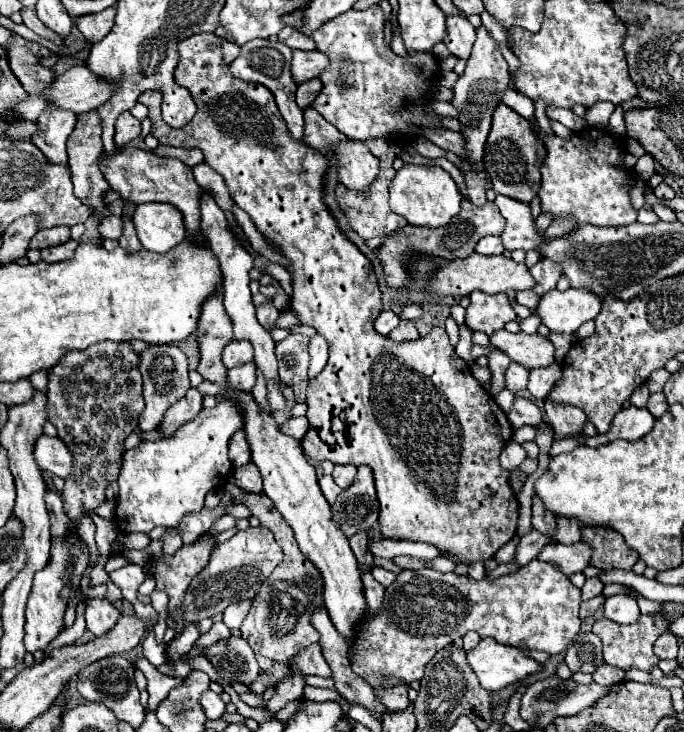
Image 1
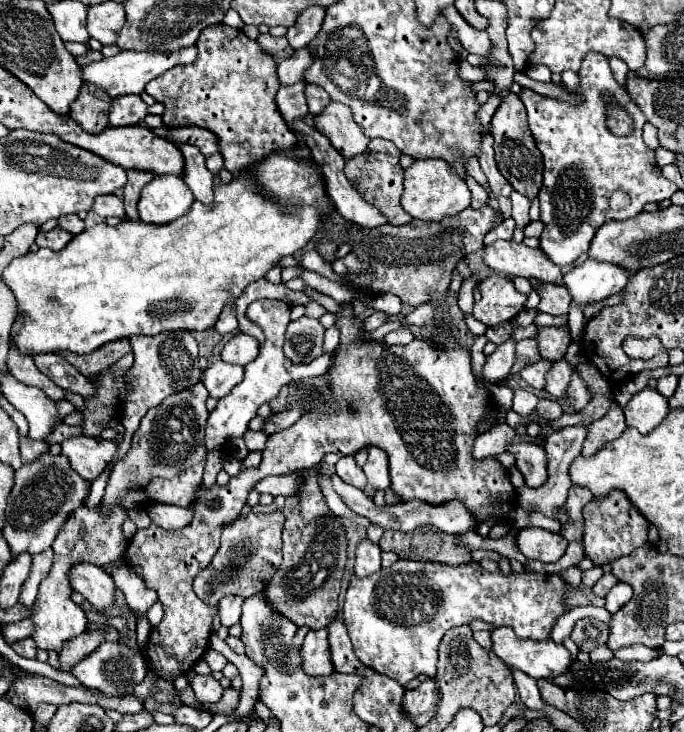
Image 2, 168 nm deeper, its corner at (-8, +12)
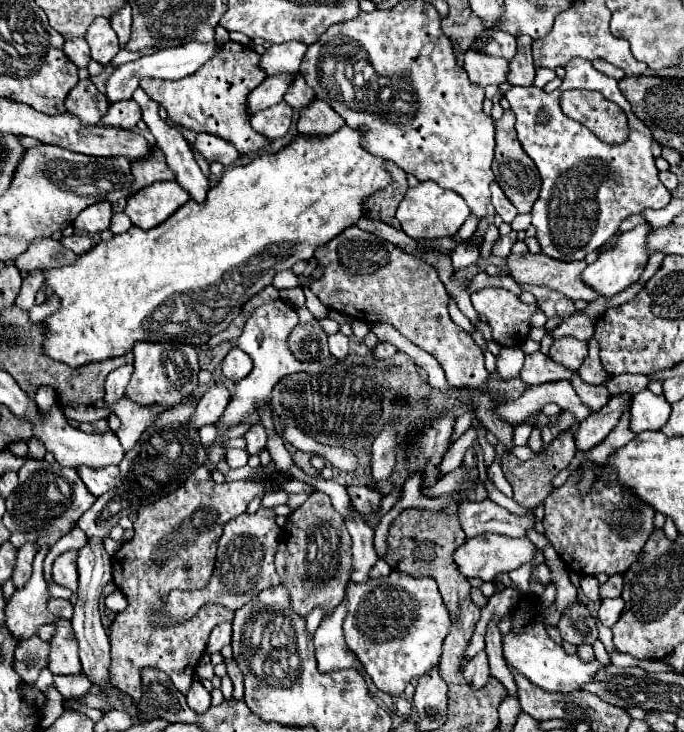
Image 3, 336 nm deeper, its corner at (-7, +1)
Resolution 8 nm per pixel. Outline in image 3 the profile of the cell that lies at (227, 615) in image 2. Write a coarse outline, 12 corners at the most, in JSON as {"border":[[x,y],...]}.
{"border":[[231,623],[213,627],[205,651],[217,653],[229,645]]}

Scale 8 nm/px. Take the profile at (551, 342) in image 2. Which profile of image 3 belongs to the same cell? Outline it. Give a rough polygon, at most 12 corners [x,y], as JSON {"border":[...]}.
{"border":[[573,337],[557,339],[549,357],[577,371],[587,357],[587,343]]}

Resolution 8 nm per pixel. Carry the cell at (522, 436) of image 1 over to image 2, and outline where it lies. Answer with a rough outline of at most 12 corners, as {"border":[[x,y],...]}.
{"border":[[640,390],[624,406],[626,424],[652,432],[668,414],[658,390]]}

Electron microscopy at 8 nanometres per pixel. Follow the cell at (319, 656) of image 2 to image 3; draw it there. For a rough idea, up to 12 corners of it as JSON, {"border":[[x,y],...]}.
{"border":[[343,599],[315,631],[315,657],[321,673],[363,665],[347,649]]}

